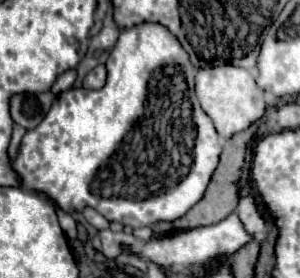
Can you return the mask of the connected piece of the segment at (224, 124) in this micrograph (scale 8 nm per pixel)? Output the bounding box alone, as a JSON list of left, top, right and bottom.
[195,65,265,139]

